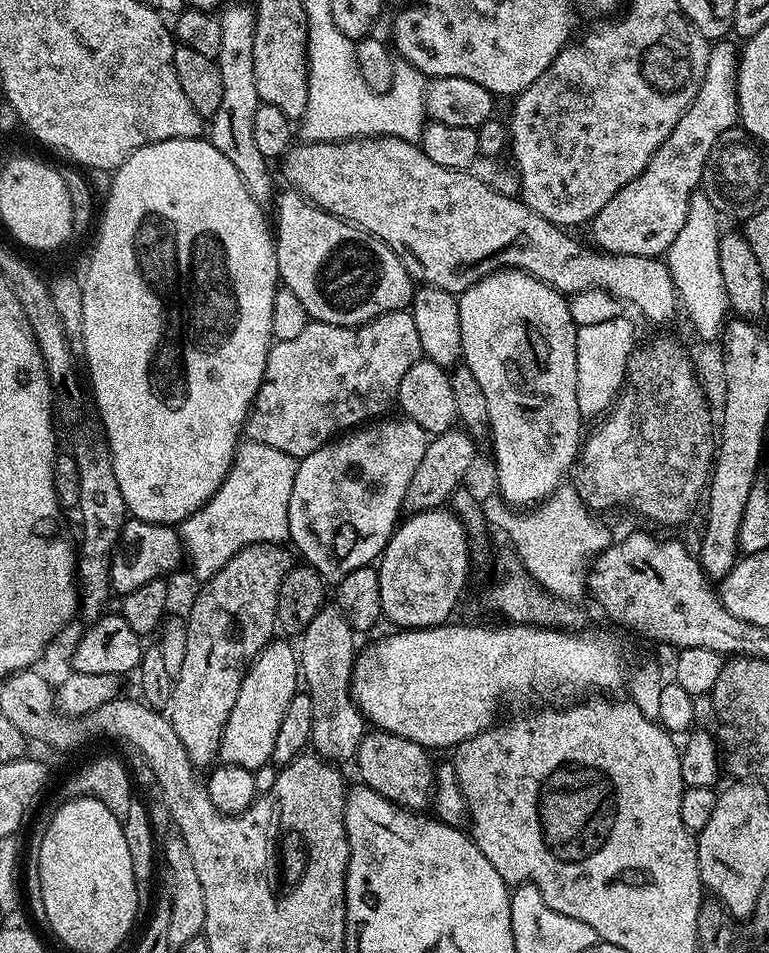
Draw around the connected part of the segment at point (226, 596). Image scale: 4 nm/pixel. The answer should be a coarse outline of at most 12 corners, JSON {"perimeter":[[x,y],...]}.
{"perimeter":[[251,544],[201,588],[166,707],[211,765],[244,673],[277,631],[280,544]]}

